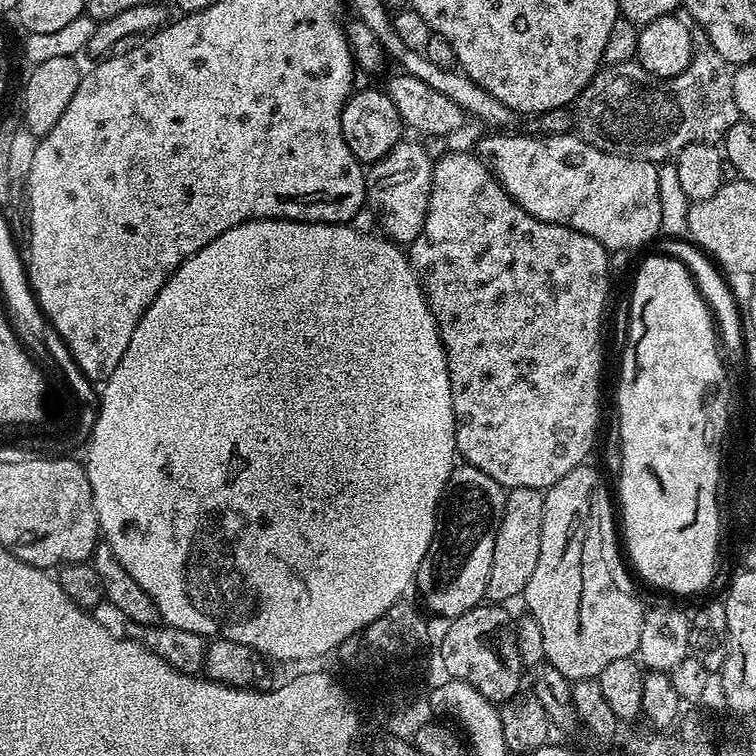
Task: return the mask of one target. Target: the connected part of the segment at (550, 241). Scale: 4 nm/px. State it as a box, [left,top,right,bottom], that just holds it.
[407,151,610,490]

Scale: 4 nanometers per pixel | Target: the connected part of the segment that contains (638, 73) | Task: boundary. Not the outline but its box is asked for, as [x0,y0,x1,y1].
[574,31,741,162]

